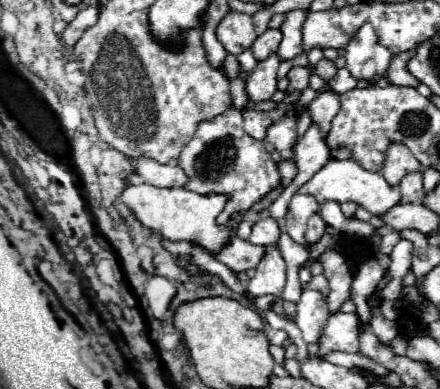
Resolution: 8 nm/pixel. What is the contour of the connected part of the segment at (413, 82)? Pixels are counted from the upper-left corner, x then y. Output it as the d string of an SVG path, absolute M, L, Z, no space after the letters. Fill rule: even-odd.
M405 51L405 53L399 53L393 57L389 71L387 71L389 83L393 83L397 87L415 87L415 89L419 87L419 81L407 71L407 61L413 55L415 55L415 51Z

